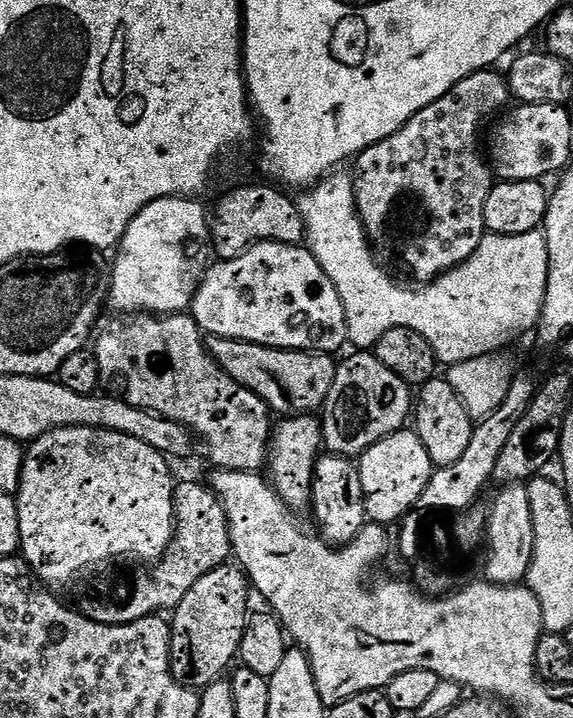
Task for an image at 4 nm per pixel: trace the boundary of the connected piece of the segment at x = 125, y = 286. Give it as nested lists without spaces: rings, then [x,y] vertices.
[[[167,196],[166,198],[158,198],[154,202],[150,202],[150,206],[146,206],[145,208],[143,208],[143,210],[140,211],[140,213],[137,214],[136,217],[134,218],[134,222],[130,222],[130,226],[126,230],[126,234],[122,237],[122,239],[120,239],[120,243],[118,247],[115,249],[114,255],[116,255],[116,261],[114,262],[111,261],[111,264],[110,264],[110,287],[108,290],[108,298],[109,298],[111,307],[114,306],[117,308],[118,310],[117,313],[135,314],[137,312],[146,312],[149,314],[184,314],[184,313],[187,313],[189,309],[191,309],[192,300],[193,298],[196,297],[196,291],[198,290],[198,286],[200,285],[200,283],[202,282],[202,278],[204,277],[204,270],[206,267],[206,261],[204,261],[204,248],[206,252],[206,245],[209,243],[209,240],[210,240],[210,212],[209,212],[209,209],[207,212],[207,210],[204,209],[203,206],[200,205],[198,201],[199,199],[189,198],[186,196]]]

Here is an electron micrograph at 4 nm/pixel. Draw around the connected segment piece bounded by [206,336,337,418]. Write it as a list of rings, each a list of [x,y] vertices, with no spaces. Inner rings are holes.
[[[208,336],[208,352],[222,366],[238,386],[246,386],[262,402],[266,402],[273,413],[281,417],[307,416],[323,409],[324,400],[330,394],[334,382],[337,361],[322,352],[295,352],[289,348],[271,348],[221,336]]]

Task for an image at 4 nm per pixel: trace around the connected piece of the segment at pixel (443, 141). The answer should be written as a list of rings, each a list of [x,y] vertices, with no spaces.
[[[496,70],[475,72],[466,78],[462,78],[462,82],[458,82],[458,86],[454,86],[442,98],[438,98],[438,102],[430,102],[430,106],[426,106],[426,110],[414,114],[414,118],[410,118],[410,122],[406,122],[406,126],[402,126],[402,130],[390,134],[390,138],[370,146],[355,157],[356,172],[353,171],[351,177],[356,209],[360,215],[360,221],[364,224],[364,233],[368,235],[368,243],[372,245],[375,255],[381,261],[393,260],[406,275],[413,276],[416,279],[413,281],[431,282],[436,277],[443,275],[444,272],[450,271],[451,268],[457,268],[462,262],[466,262],[466,258],[470,258],[470,254],[474,254],[474,250],[478,248],[486,235],[484,207],[494,183],[493,170],[482,151],[482,144],[480,148],[480,120],[490,119],[495,112],[501,111],[500,113],[503,113],[509,107],[508,100],[510,101],[508,81],[501,73],[499,76]]]

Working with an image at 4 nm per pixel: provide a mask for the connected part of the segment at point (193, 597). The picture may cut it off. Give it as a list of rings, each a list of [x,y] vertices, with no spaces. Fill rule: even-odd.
[[[229,562],[198,578],[190,594],[182,598],[170,616],[170,670],[179,684],[203,690],[233,667],[240,651],[242,630],[250,615],[248,592],[250,581],[244,569]]]

